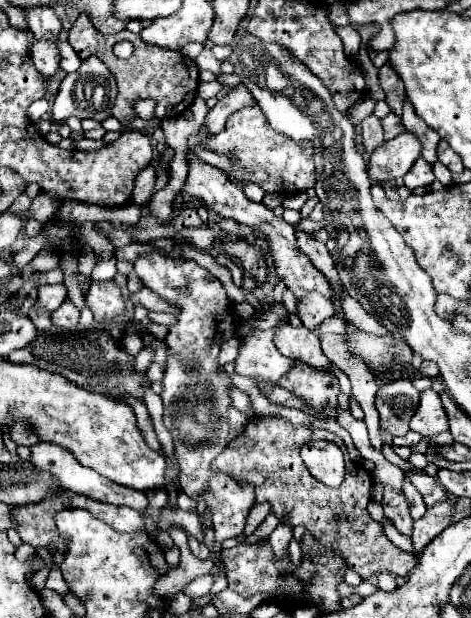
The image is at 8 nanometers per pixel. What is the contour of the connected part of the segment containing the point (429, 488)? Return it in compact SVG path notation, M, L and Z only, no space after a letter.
M405 472L405 474L413 482L413 486L419 488L429 508L435 506L439 500L449 500L449 494L443 492L443 486L437 482L437 478L431 478L427 474L413 474L413 472Z

